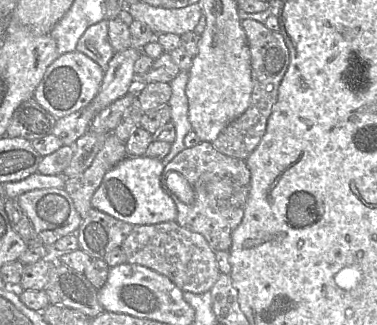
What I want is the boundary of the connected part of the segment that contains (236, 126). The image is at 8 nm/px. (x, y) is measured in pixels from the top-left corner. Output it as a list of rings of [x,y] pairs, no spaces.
[[[253,19],[242,20],[241,26],[248,40],[251,58],[251,79],[253,83],[251,102],[247,110],[228,124],[211,143],[217,151],[226,156],[246,160],[266,132],[268,118],[278,99],[279,85],[290,63],[290,53],[279,31],[271,31],[263,23]]]

